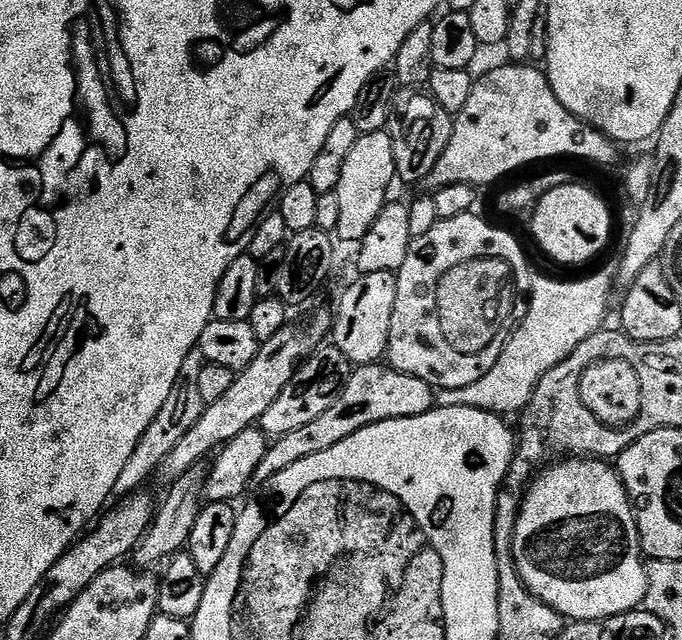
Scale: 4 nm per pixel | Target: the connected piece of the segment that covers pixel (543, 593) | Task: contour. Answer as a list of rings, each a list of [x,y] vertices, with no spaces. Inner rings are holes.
[[[565,458],[559,462],[553,462],[537,475],[536,479],[528,486],[528,492],[524,495],[524,501],[518,514],[518,522],[514,530],[514,542],[512,553],[518,574],[524,585],[546,606],[558,610],[558,614],[564,616],[565,621],[578,620],[605,620],[611,616],[621,616],[624,612],[635,612],[644,603],[644,595],[648,589],[648,569],[645,557],[640,551],[640,535],[636,525],[636,513],[632,511],[632,501],[628,498],[628,491],[620,480],[620,473],[611,463],[600,458]]]

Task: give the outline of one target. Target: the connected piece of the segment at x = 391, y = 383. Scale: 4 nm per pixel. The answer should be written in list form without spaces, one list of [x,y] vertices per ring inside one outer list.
[[[384,362],[359,365],[346,382],[334,406],[330,406],[330,410],[326,410],[322,418],[314,418],[310,426],[301,426],[300,429],[273,439],[269,443],[262,462],[258,462],[258,470],[254,470],[252,484],[262,486],[270,478],[282,474],[286,466],[294,466],[294,462],[310,458],[310,454],[330,450],[330,446],[342,442],[347,436],[366,426],[394,418],[414,418],[418,414],[432,411],[435,404],[436,392],[432,385],[427,384],[422,378],[402,374]]]

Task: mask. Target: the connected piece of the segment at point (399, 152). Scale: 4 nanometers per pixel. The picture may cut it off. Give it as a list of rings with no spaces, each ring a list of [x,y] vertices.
[[[431,95],[412,96],[404,104],[404,113],[397,115],[390,124],[390,135],[396,159],[399,183],[421,184],[427,181],[430,170],[442,158],[452,133],[453,113],[448,112]]]

